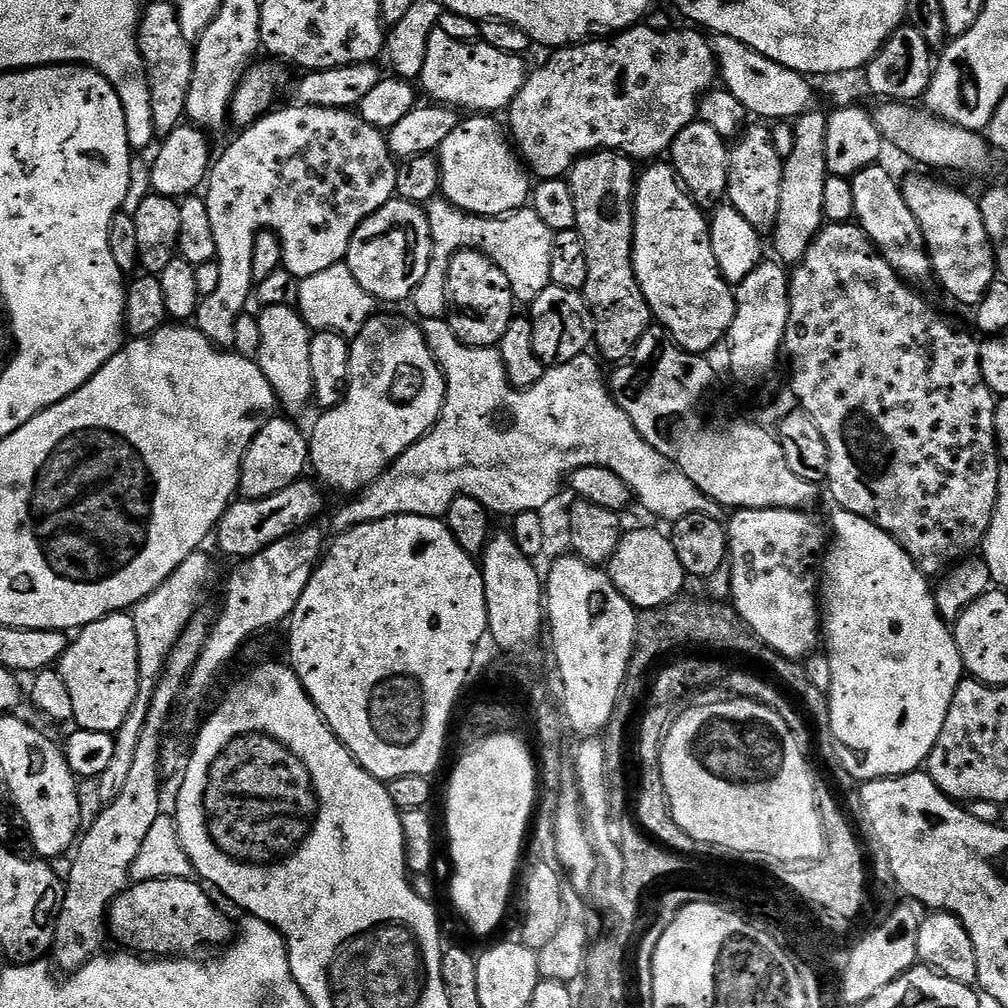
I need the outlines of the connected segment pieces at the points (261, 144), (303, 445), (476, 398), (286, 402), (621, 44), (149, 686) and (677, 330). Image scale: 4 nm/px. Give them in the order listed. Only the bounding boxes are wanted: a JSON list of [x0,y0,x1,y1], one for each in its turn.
[[194,107,398,350],[239,414,310,500],[332,319,726,533],[258,304,314,412],[506,26,718,180],[97,550,212,804],[632,162,736,354]]

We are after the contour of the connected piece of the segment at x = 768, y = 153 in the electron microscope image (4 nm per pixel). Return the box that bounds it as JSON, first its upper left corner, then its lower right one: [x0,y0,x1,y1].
[726,126,784,234]

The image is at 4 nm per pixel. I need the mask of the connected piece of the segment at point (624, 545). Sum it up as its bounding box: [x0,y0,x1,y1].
[606,528,686,610]

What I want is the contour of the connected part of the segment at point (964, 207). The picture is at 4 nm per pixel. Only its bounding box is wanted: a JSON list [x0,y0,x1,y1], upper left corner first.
[902,176,997,306]

